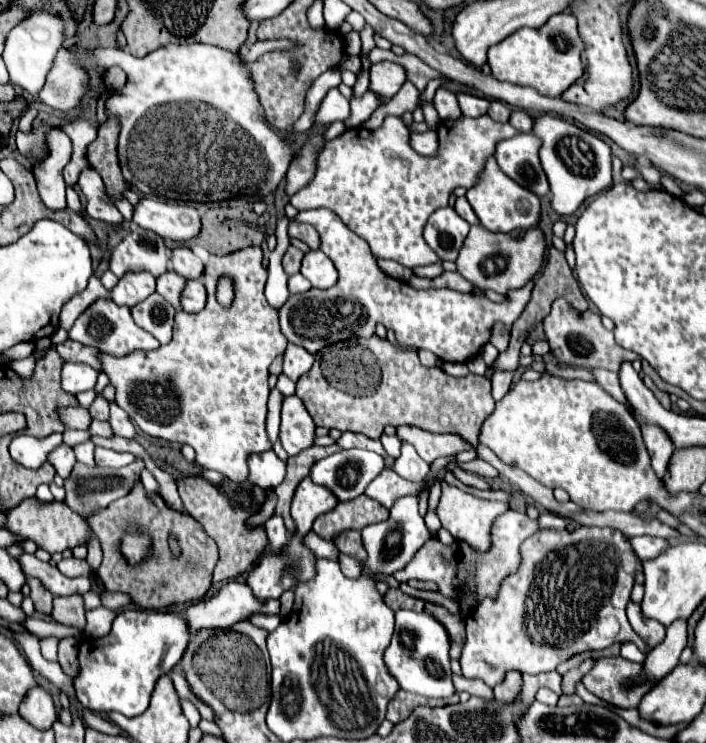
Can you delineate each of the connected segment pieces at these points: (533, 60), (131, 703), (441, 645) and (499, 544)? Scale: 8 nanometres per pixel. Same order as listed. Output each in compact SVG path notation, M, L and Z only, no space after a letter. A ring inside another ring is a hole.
M561 12L551 16L539 30L521 28L507 36L503 42L489 48L487 58L491 66L491 74L501 82L511 82L519 86L535 88L543 96L557 98L571 84L577 82L583 74L581 64L583 42L577 34L577 20L569 12Z
M125 610L117 614L107 636L85 638L79 644L79 672L75 676L79 702L93 712L139 716L149 706L155 682L181 660L187 642L189 632L183 616L153 610Z
M397 610L397 624L391 646L385 652L389 672L399 680L401 690L421 694L425 698L449 698L455 694L453 672L449 664L449 636L445 626L431 612Z
M507 510L501 516L497 516L497 520L493 522L491 528L491 548L481 552L471 548L465 540L455 542L451 546L445 546L441 540L433 538L427 540L427 544L423 544L413 560L401 568L399 572L393 574L394 578L399 582L408 582L409 580L434 581L439 590L447 590L447 596L453 598L457 604L461 604L465 598L475 596L475 606L483 600L483 598L491 598L495 600L501 588L501 582L517 572L517 568L521 566L521 544L525 538L529 538L531 534L535 534L537 530L537 520L529 520L525 514L515 512L515 510Z

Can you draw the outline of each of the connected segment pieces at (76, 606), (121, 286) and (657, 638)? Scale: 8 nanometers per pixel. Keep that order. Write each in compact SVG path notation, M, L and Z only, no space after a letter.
M79 594L71 596L55 596L51 618L61 624L71 624L77 628L85 628L85 606Z
M129 272L111 290L111 298L119 306L133 308L155 292L155 278L149 272Z
M629 602L629 606L627 606L627 616L629 616L629 622L631 622L633 630L643 638L643 642L645 642L645 646L647 646L647 652L649 652L649 650L653 650L657 644L663 642L663 638L665 638L665 626L659 624L657 620L647 620L647 618L643 618L641 612L639 612L639 608L641 608L639 604Z

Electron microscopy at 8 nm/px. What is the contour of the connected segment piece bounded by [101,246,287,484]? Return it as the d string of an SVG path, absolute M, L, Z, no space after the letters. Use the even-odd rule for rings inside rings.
M247 246L227 256L211 256L205 266L207 306L203 312L177 312L173 326L173 340L155 352L131 352L115 358L103 354L103 372L115 386L115 402L131 416L131 420L149 436L181 442L195 448L195 460L204 469L217 469L239 484L247 481L247 456L251 452L265 452L271 442L265 434L267 416L267 368L285 352L287 338L279 328L279 310L273 308L263 294L267 282L267 268L263 264L261 246ZM221 276L231 276L235 298L231 306L223 308L217 300L217 284Z

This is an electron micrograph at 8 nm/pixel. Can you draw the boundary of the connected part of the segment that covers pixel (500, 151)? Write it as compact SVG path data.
M517 134L497 144L495 158L499 168L519 186L531 190L539 198L549 192L547 176L539 160L541 140L533 134Z

